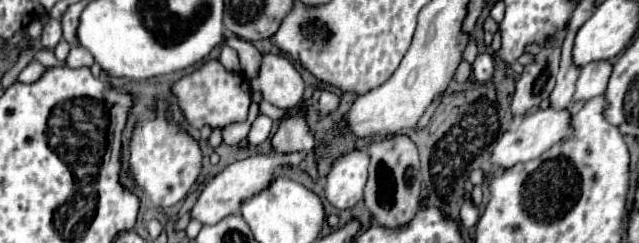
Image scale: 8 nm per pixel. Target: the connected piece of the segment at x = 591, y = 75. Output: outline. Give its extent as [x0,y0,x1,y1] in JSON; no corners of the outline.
[574,60,612,102]

